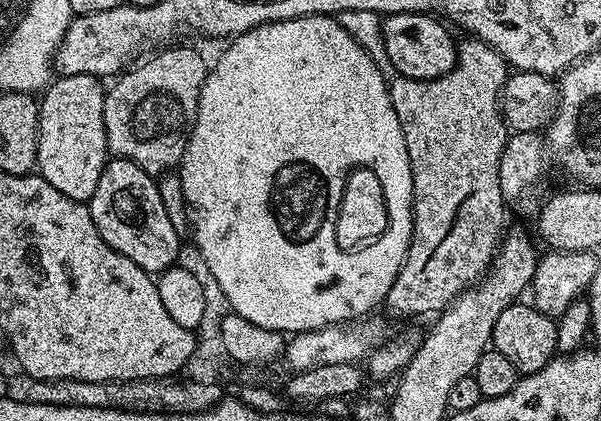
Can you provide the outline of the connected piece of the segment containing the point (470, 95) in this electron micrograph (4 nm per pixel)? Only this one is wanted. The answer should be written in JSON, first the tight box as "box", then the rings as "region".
{"box":[384,36,508,316],"region":[[[470,36],[465,40],[467,42],[459,41],[457,43],[458,58],[455,59],[453,68],[444,76],[439,78],[404,78],[398,76],[389,83],[392,108],[396,108],[400,128],[404,128],[404,144],[408,144],[408,160],[412,168],[412,188],[414,189],[414,231],[408,248],[408,256],[396,276],[396,284],[392,284],[384,303],[385,309],[390,309],[394,314],[430,314],[429,316],[434,316],[445,310],[451,302],[456,301],[465,290],[470,289],[479,278],[489,271],[494,255],[498,253],[499,245],[504,237],[502,225],[506,222],[508,203],[500,192],[500,156],[506,147],[508,127],[506,119],[502,116],[500,99],[502,89],[506,87],[508,63],[502,59],[500,52],[496,52],[479,38]]]}

